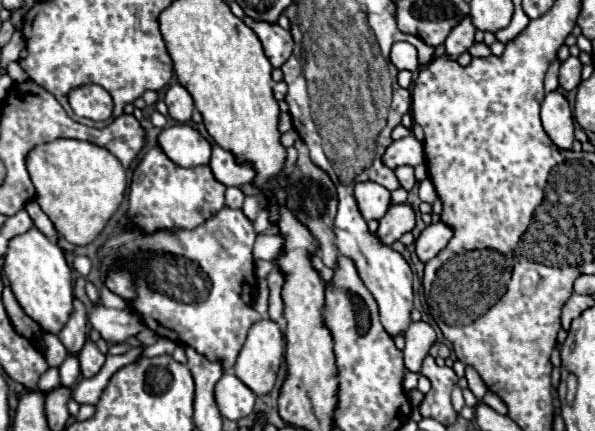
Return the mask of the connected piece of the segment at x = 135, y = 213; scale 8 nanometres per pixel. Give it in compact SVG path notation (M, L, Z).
M152 147L132 173L126 219L142 233L156 233L160 229L196 229L224 207L224 191L226 187L214 179L208 165L184 169L174 165L160 147Z

